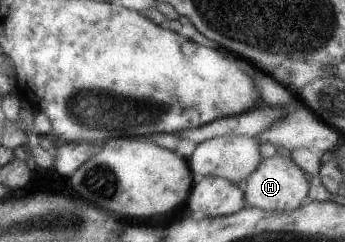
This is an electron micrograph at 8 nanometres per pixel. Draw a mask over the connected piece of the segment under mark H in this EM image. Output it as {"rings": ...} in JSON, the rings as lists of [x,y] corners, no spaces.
{"rings":[[[275,154],[257,165],[257,169],[241,184],[245,201],[252,208],[263,211],[293,211],[306,202],[309,182],[305,179],[305,172],[301,171],[289,156]]]}

